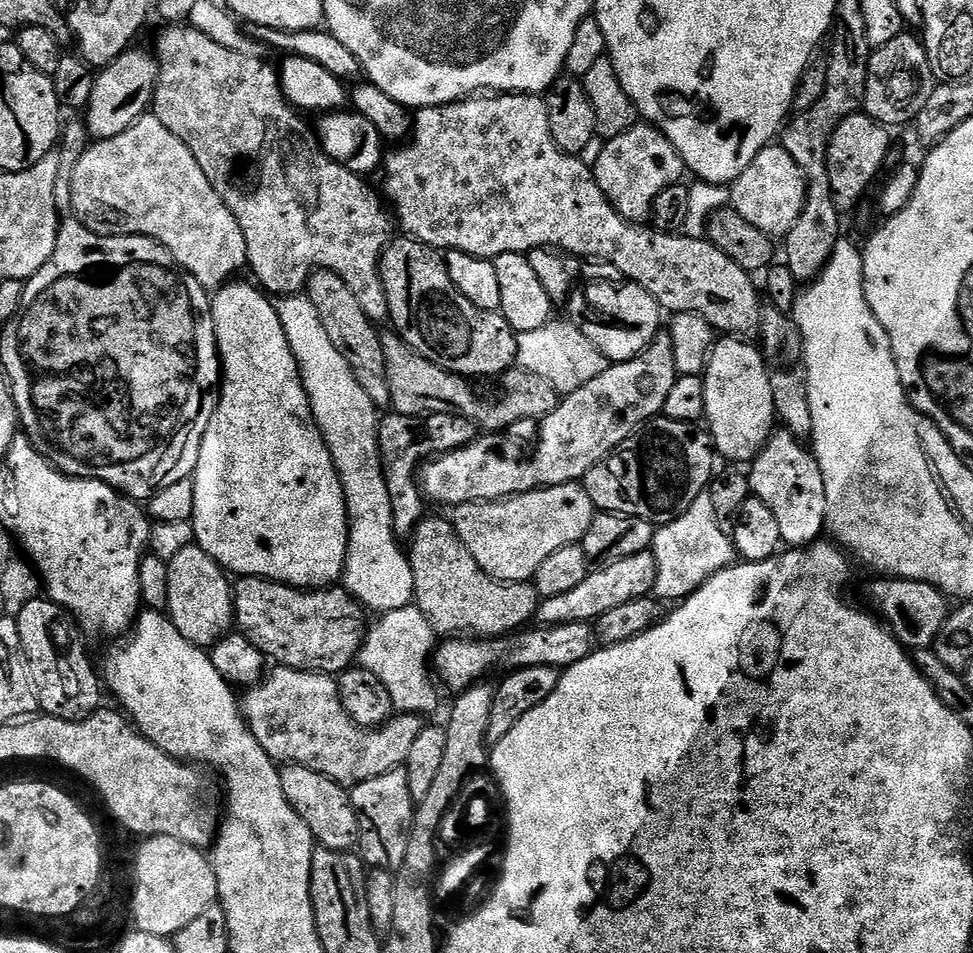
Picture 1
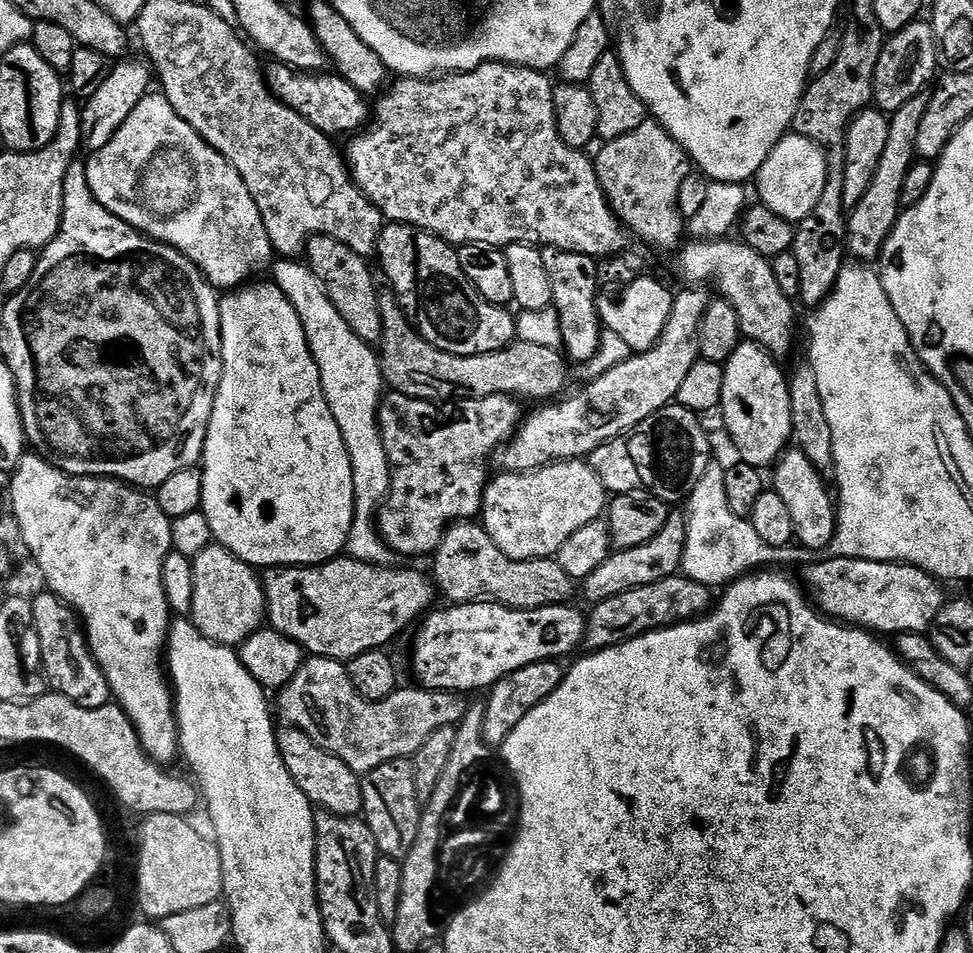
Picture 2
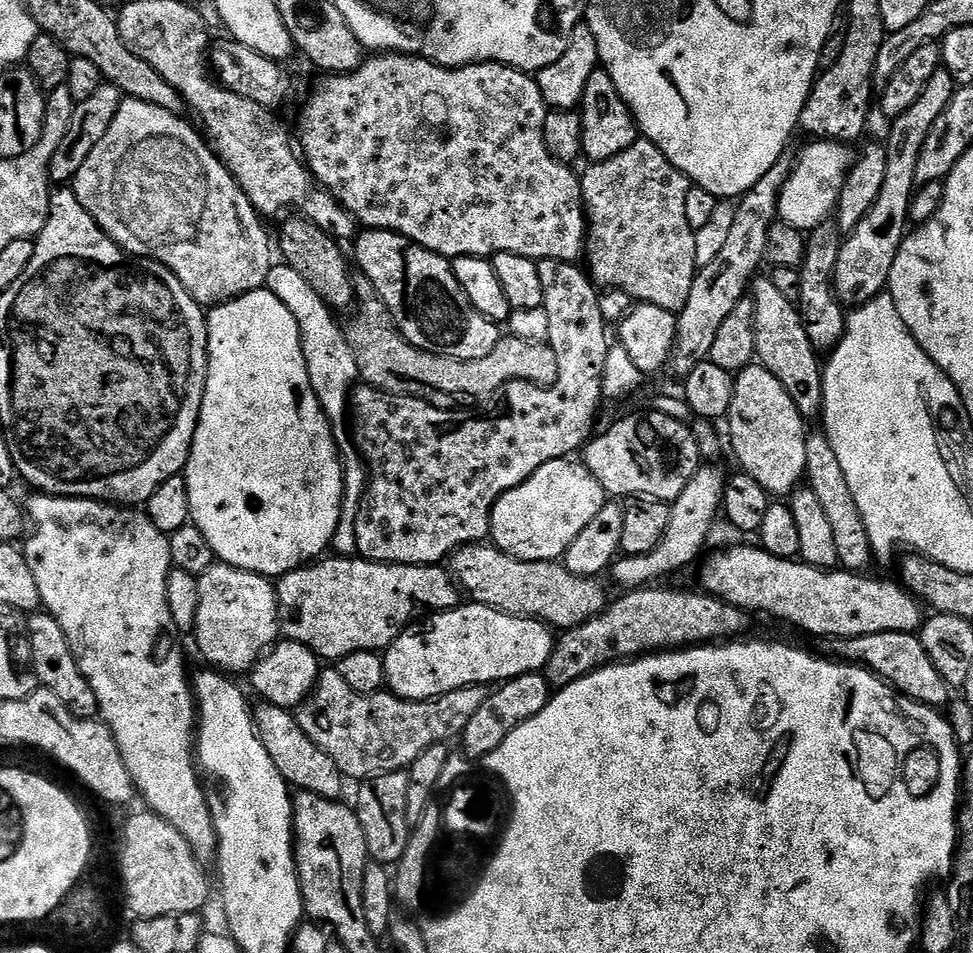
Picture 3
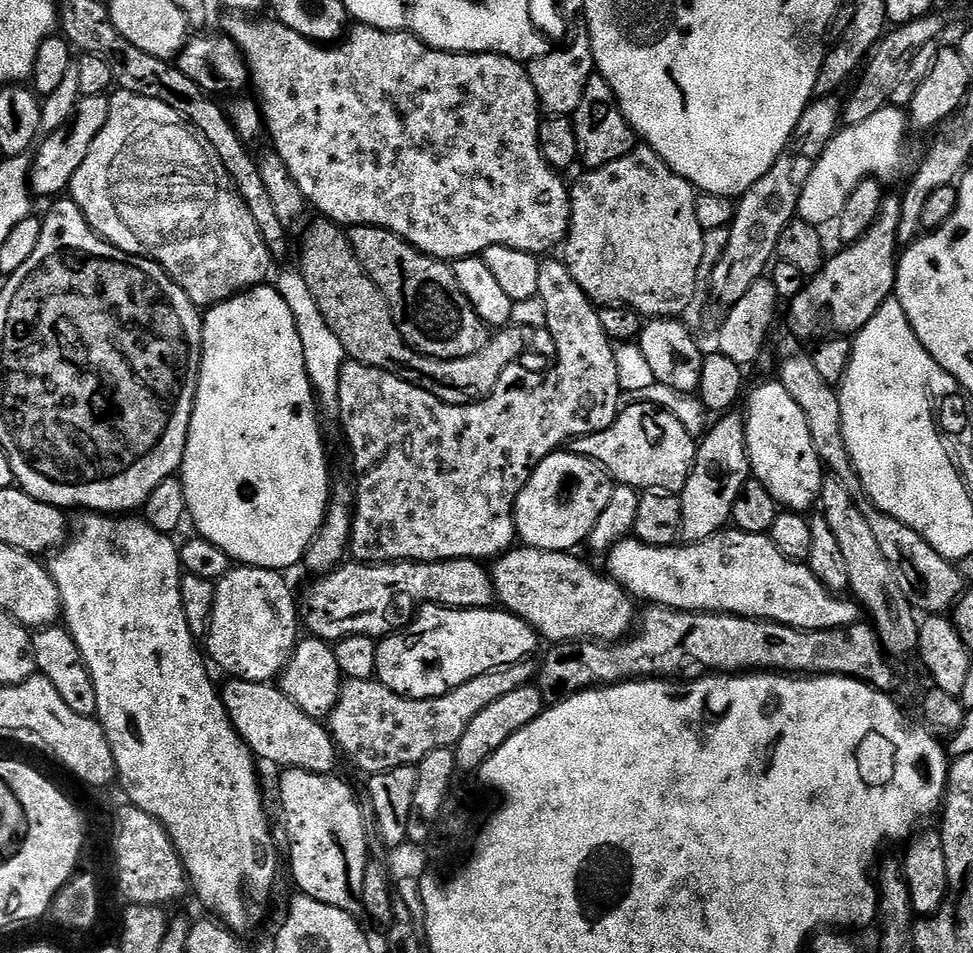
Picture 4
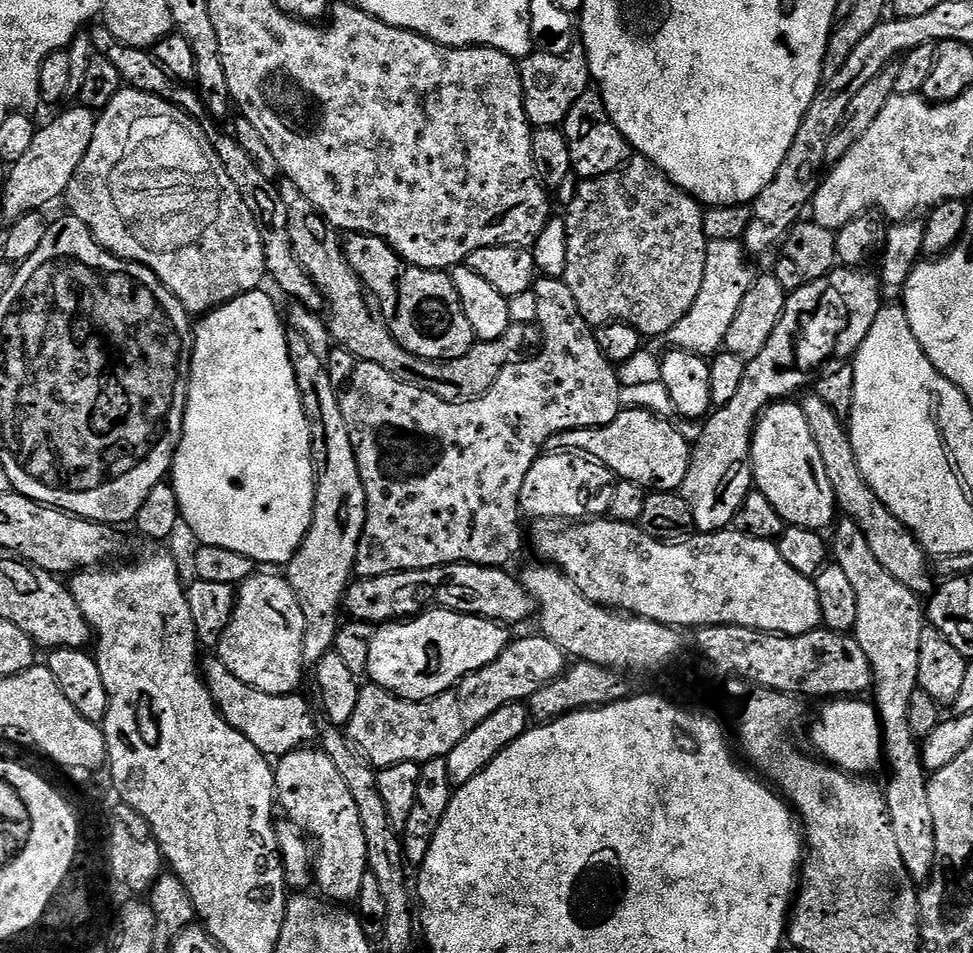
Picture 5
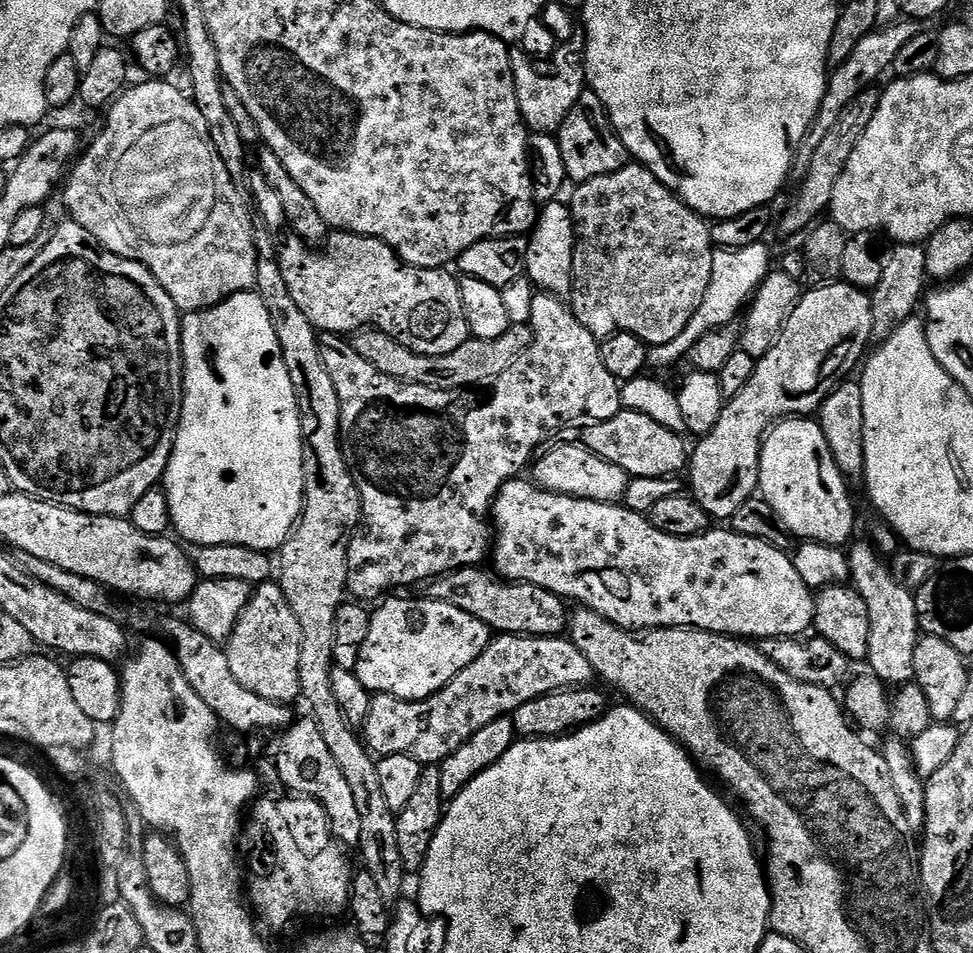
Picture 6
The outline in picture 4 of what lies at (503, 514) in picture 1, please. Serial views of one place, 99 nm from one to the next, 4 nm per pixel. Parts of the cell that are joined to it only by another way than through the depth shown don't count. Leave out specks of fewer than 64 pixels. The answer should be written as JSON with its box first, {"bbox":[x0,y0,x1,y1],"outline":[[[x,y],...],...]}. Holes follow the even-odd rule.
{"bbox":[516,450,614,552],"outline":[[[557,450],[547,456],[538,467],[533,468],[532,476],[516,499],[516,535],[521,545],[547,552],[572,552],[579,544],[587,541],[590,530],[594,530],[594,522],[606,510],[610,502],[610,494],[614,481],[599,464],[590,458],[579,456],[571,450]]]}

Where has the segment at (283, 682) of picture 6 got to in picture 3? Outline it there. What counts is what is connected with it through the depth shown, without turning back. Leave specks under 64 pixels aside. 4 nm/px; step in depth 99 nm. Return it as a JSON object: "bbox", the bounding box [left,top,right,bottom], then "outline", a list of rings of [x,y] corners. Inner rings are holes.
{"bbox":[194,562,281,674],"outline":[[[223,562],[211,564],[198,577],[198,622],[194,639],[200,647],[200,652],[209,660],[211,667],[223,670],[228,674],[236,672],[247,673],[271,649],[272,645],[281,639],[280,607],[273,581],[267,576],[260,576],[256,572],[247,572]]]}

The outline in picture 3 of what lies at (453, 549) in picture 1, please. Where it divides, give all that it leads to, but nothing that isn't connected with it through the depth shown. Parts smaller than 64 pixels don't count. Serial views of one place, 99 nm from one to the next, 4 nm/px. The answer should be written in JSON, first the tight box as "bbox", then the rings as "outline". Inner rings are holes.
{"bbox":[450,542,610,630],"outline":[[[484,542],[459,549],[451,557],[450,568],[461,589],[467,595],[469,592],[475,603],[509,612],[511,616],[542,620],[556,630],[578,626],[604,611],[610,603],[599,579],[574,574],[560,562],[516,560]]]}

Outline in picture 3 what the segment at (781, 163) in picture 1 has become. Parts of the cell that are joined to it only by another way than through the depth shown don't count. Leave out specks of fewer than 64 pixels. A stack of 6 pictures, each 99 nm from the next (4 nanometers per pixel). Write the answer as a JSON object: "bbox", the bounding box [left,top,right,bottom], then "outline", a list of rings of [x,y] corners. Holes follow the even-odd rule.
{"bbox":[778,139,854,234],"outline":[[[817,139],[812,145],[801,154],[792,165],[792,172],[788,175],[788,181],[782,186],[780,191],[780,206],[778,216],[783,223],[794,226],[799,232],[805,234],[812,231],[813,228],[825,223],[835,213],[836,203],[842,194],[842,186],[846,182],[849,170],[854,163],[853,153],[848,153],[849,149],[845,145],[835,140]]]}

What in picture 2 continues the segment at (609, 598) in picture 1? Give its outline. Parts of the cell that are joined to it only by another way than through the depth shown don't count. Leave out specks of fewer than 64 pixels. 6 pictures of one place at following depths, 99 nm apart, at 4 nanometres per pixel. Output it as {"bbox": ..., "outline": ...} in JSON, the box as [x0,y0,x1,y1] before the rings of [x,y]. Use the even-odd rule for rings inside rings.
{"bbox":[582,514,685,605],"outline":[[[672,514],[669,515],[666,526],[662,526],[662,530],[658,530],[658,534],[650,538],[650,542],[634,546],[630,550],[613,551],[606,562],[602,562],[602,566],[598,566],[598,570],[594,570],[594,574],[590,574],[582,582],[584,596],[589,600],[589,605],[601,604],[606,602],[606,598],[614,598],[614,594],[626,594],[626,590],[650,586],[650,582],[662,582],[662,578],[677,575],[681,571],[685,540],[685,517]]]}

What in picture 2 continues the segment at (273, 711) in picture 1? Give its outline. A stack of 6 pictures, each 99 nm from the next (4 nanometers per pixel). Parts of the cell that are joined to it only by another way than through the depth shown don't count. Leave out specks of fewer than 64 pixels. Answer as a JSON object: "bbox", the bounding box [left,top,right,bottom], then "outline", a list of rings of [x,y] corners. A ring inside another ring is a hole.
{"bbox":[279,656,469,774],"outline":[[[313,656],[305,659],[304,665],[298,670],[298,674],[294,674],[294,678],[289,684],[279,693],[280,696],[280,712],[284,715],[284,724],[302,730],[302,734],[306,734],[311,740],[317,744],[322,750],[326,750],[330,755],[339,758],[350,771],[363,774],[374,770],[378,766],[383,764],[389,764],[392,760],[408,760],[415,756],[416,751],[422,746],[422,742],[426,742],[426,738],[430,738],[430,734],[434,734],[434,730],[442,730],[443,728],[455,728],[459,724],[460,719],[466,714],[468,709],[469,701],[465,699],[461,693],[458,692],[431,692],[428,689],[422,687],[404,688],[401,687],[399,690],[392,692],[386,697],[385,700],[374,700],[366,701],[363,700],[359,694],[352,689],[352,683],[348,677],[347,667],[341,661],[338,660],[327,660],[321,656]]]}

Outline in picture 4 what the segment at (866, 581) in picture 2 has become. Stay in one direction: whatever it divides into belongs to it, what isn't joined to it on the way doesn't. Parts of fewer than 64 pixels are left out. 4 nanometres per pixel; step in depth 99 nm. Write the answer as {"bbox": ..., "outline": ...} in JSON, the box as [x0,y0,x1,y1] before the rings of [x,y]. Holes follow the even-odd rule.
{"bbox":[606,527,862,632],"outline":[[[729,527],[700,544],[684,542],[671,548],[655,548],[629,538],[615,544],[612,551],[607,553],[606,560],[607,575],[623,586],[629,596],[637,601],[645,600],[643,603],[648,606],[661,604],[663,608],[673,608],[679,612],[725,612],[751,620],[772,620],[775,624],[801,628],[803,632],[845,628],[847,624],[857,623],[862,616],[862,609],[855,599],[841,598],[829,592],[822,582],[818,582],[818,578],[814,578],[807,563],[787,560],[768,534],[746,534]]]}

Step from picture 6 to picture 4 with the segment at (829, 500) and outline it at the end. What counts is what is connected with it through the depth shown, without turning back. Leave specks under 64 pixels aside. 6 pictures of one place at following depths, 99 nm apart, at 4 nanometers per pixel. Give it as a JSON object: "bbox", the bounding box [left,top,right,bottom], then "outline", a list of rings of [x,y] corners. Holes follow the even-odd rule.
{"bbox":[744,382,826,514],"outline":[[[779,382],[760,384],[751,392],[752,389],[746,396],[748,412],[744,416],[751,475],[766,486],[781,509],[801,514],[807,513],[807,508],[815,509],[826,479],[826,469],[814,450],[814,442],[810,442],[810,429],[806,427],[802,409]]]}

